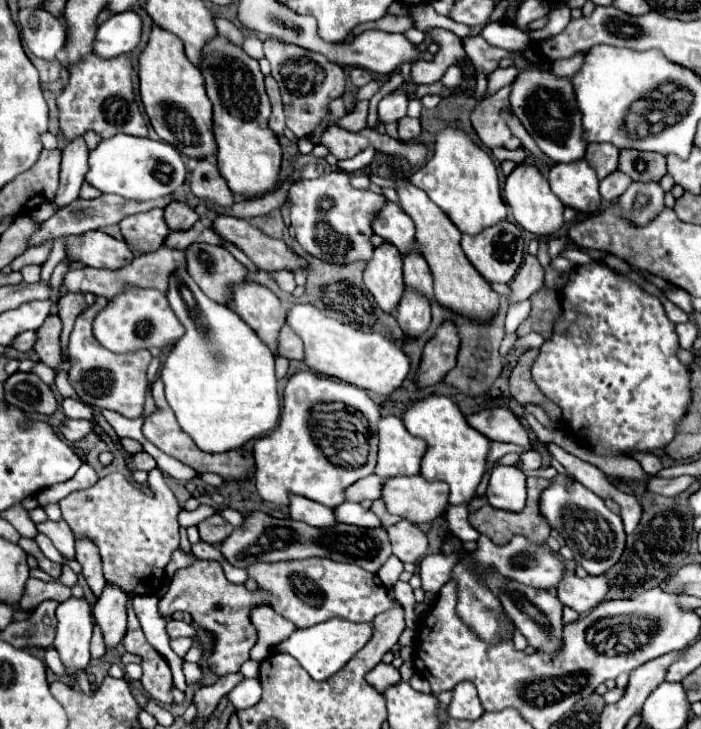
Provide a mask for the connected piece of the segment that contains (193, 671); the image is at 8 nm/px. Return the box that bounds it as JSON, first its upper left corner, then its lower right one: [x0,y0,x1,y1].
[182,661,204,685]

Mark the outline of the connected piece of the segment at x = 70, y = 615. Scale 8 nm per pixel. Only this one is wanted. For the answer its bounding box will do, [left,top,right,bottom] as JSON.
[54,597,92,679]

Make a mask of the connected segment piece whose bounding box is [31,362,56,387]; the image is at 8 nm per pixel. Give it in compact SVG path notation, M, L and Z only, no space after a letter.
M39 362L36 366L31 370L31 373L34 373L42 379L48 386L52 386L55 383L56 373L52 369L47 369L48 366Z

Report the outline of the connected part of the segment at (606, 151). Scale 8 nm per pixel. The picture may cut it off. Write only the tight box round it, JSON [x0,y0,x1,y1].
[584,143,620,179]

